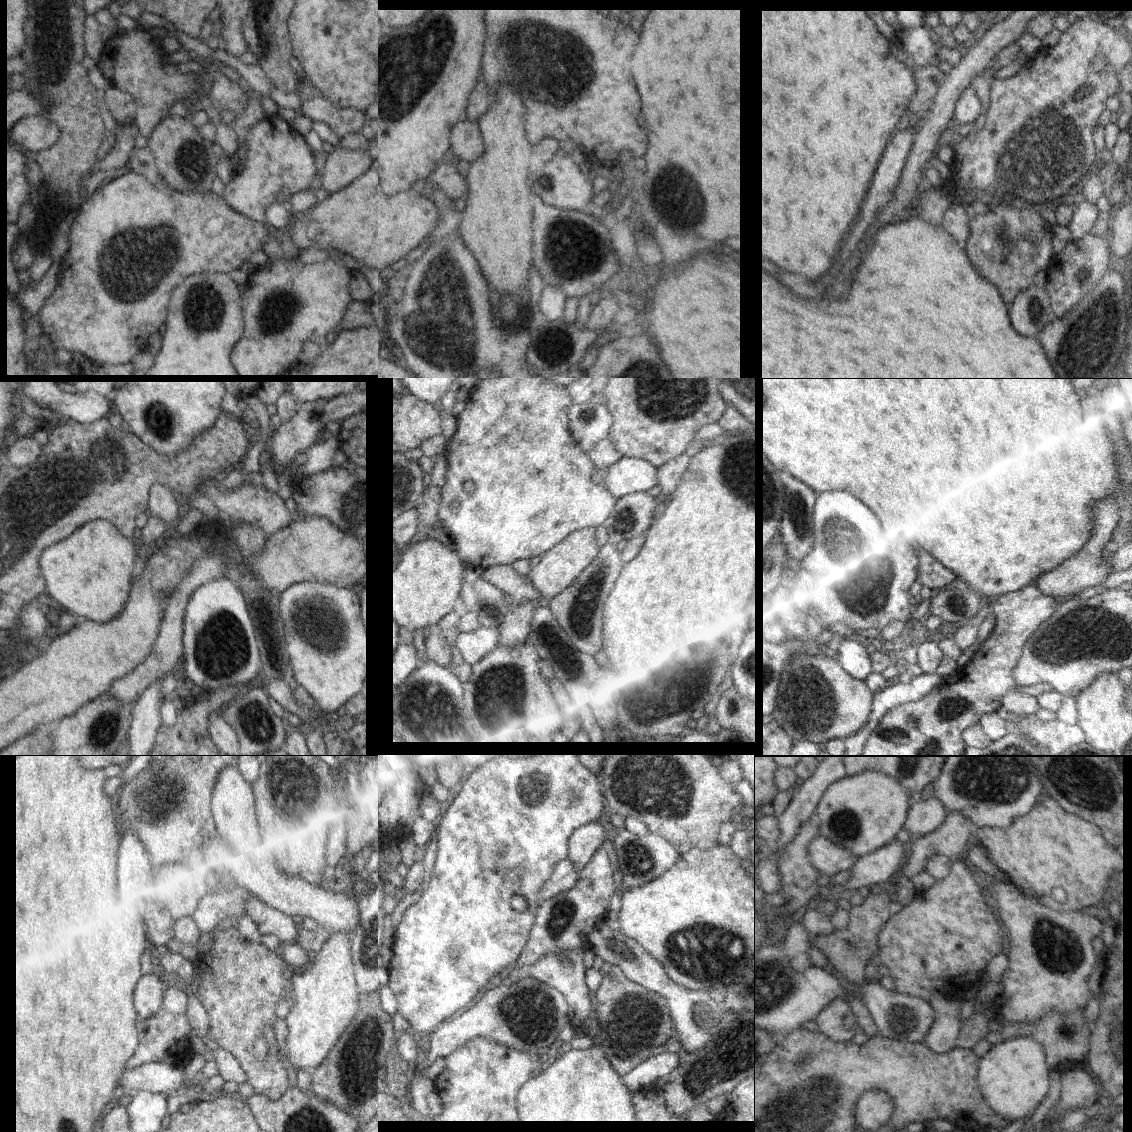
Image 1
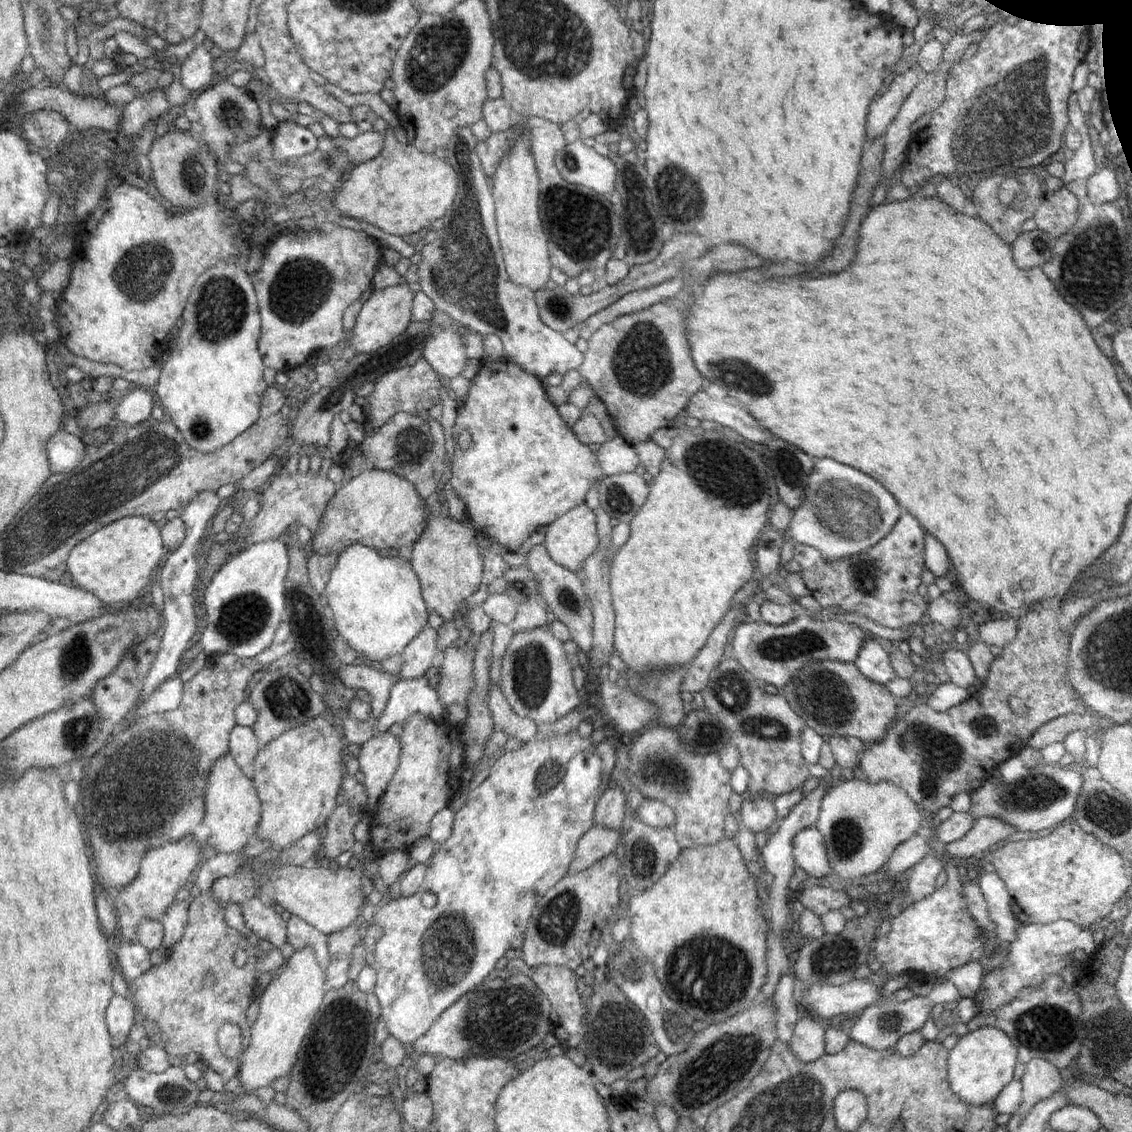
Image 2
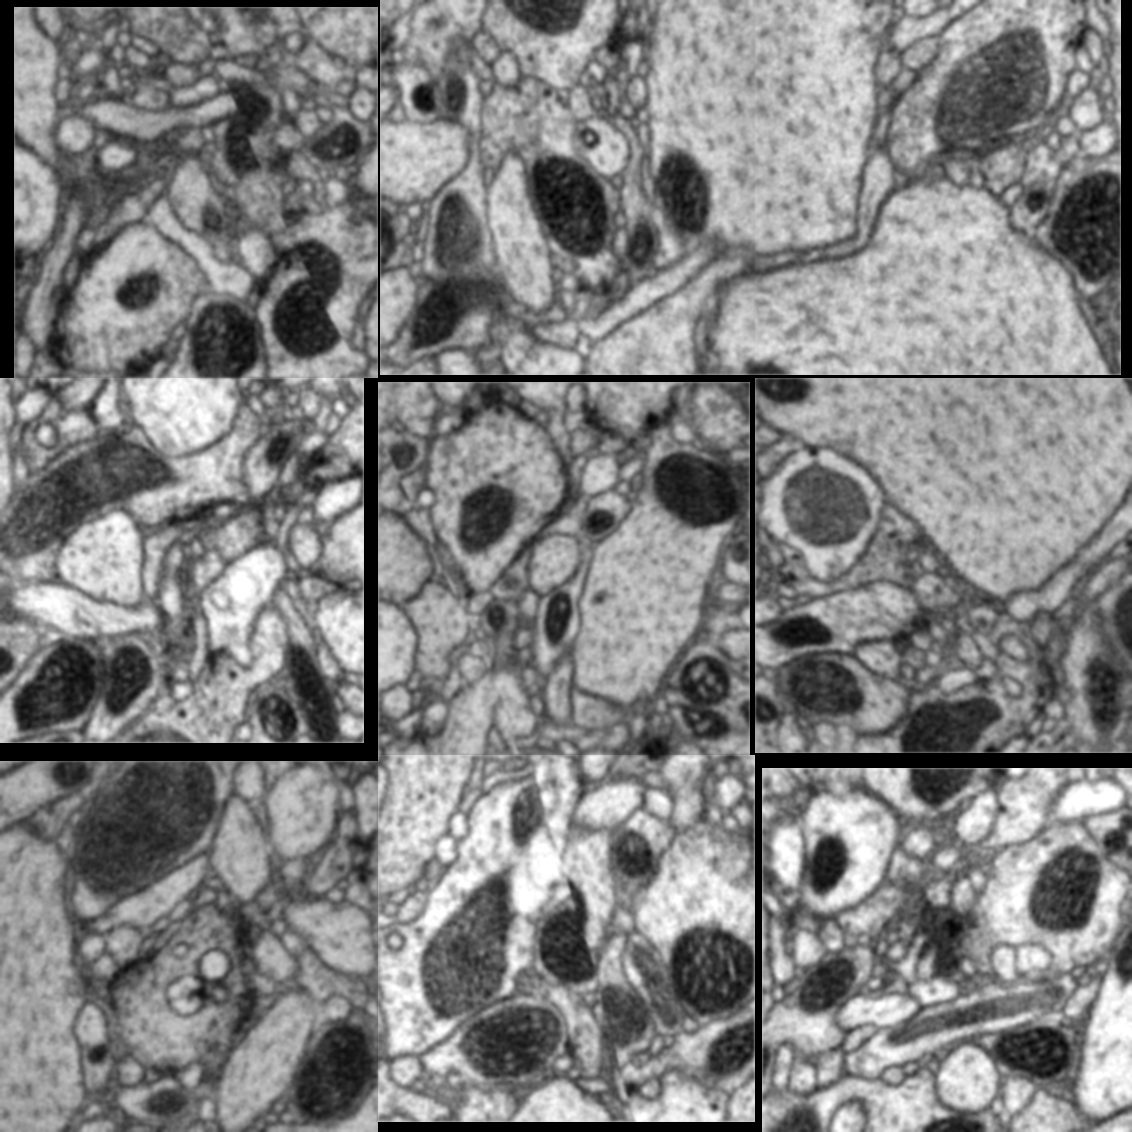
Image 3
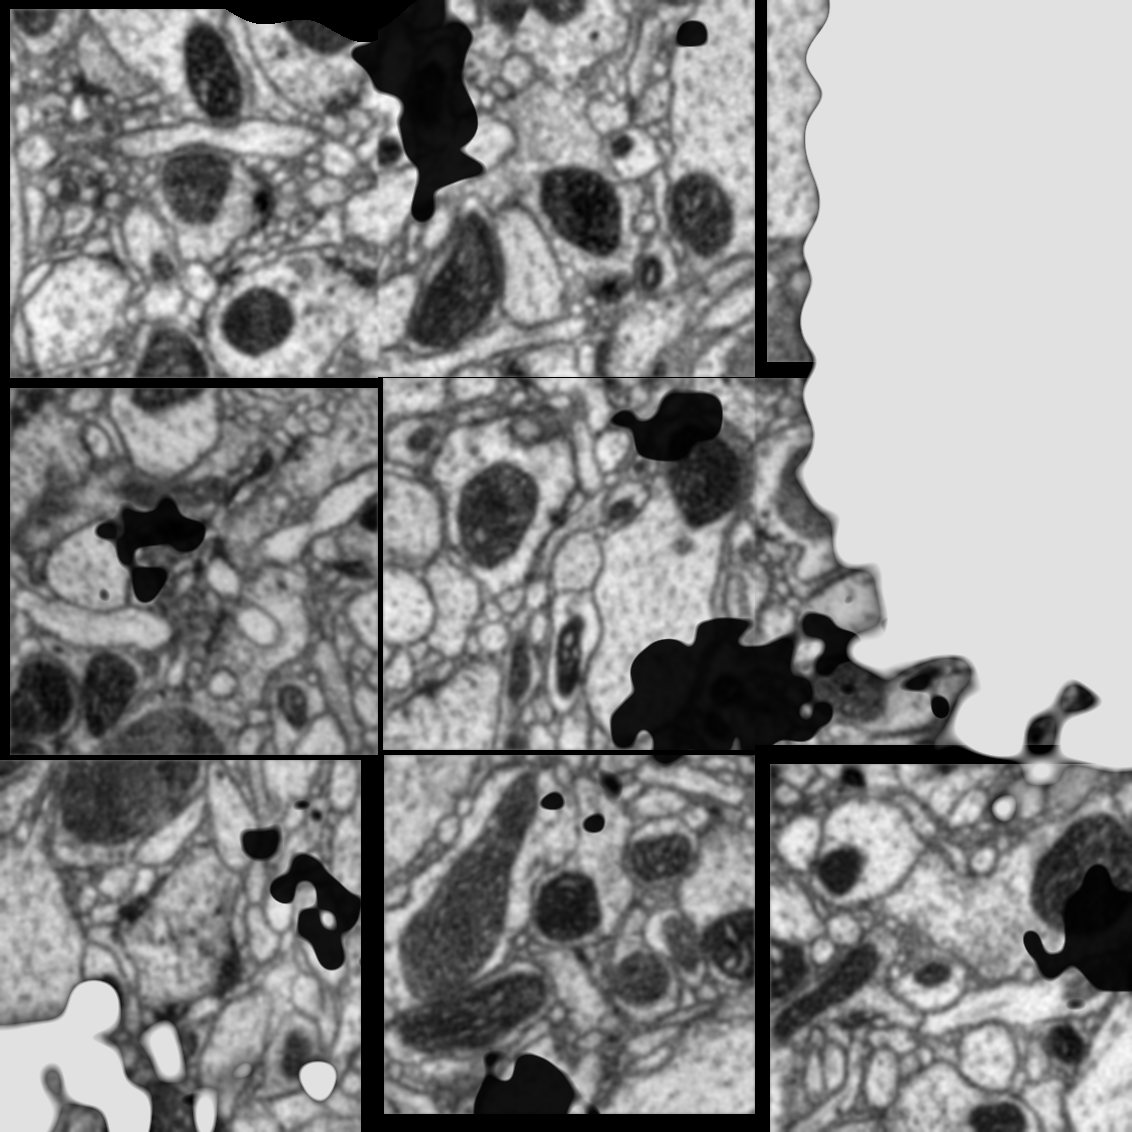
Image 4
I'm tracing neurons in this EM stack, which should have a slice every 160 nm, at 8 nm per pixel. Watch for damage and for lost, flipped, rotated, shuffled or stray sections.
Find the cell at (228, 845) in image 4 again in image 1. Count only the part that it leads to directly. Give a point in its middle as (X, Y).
(234, 806)

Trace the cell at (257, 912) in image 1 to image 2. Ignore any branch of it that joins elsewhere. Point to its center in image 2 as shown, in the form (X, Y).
(265, 923)

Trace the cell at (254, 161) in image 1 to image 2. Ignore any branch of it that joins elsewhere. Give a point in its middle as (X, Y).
(288, 141)

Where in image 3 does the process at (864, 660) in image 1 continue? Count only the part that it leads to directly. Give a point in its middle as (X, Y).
(880, 657)

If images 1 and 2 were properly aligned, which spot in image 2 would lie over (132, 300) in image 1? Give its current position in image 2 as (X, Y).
(152, 308)

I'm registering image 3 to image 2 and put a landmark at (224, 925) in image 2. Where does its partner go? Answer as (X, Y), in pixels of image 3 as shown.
(216, 946)

